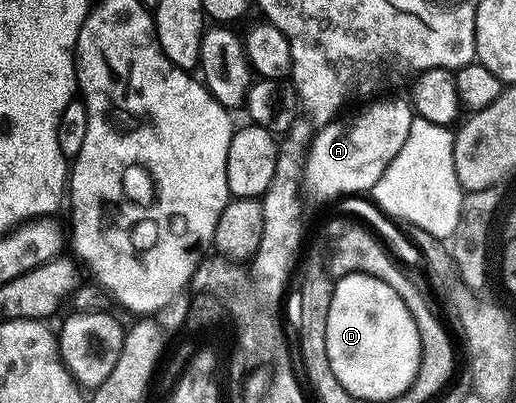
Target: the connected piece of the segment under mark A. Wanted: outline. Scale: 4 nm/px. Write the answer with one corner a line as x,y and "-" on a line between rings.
381,98
374,100
379,102
366,104
371,106
364,107
359,114
329,122
315,133
318,135
314,143
308,146
308,155
305,157
304,186
307,191
310,189
318,198
335,200
373,191
384,168
388,168
396,152
404,148
404,140
408,140
408,128
412,128
412,120
416,116
407,99
405,102
402,98

